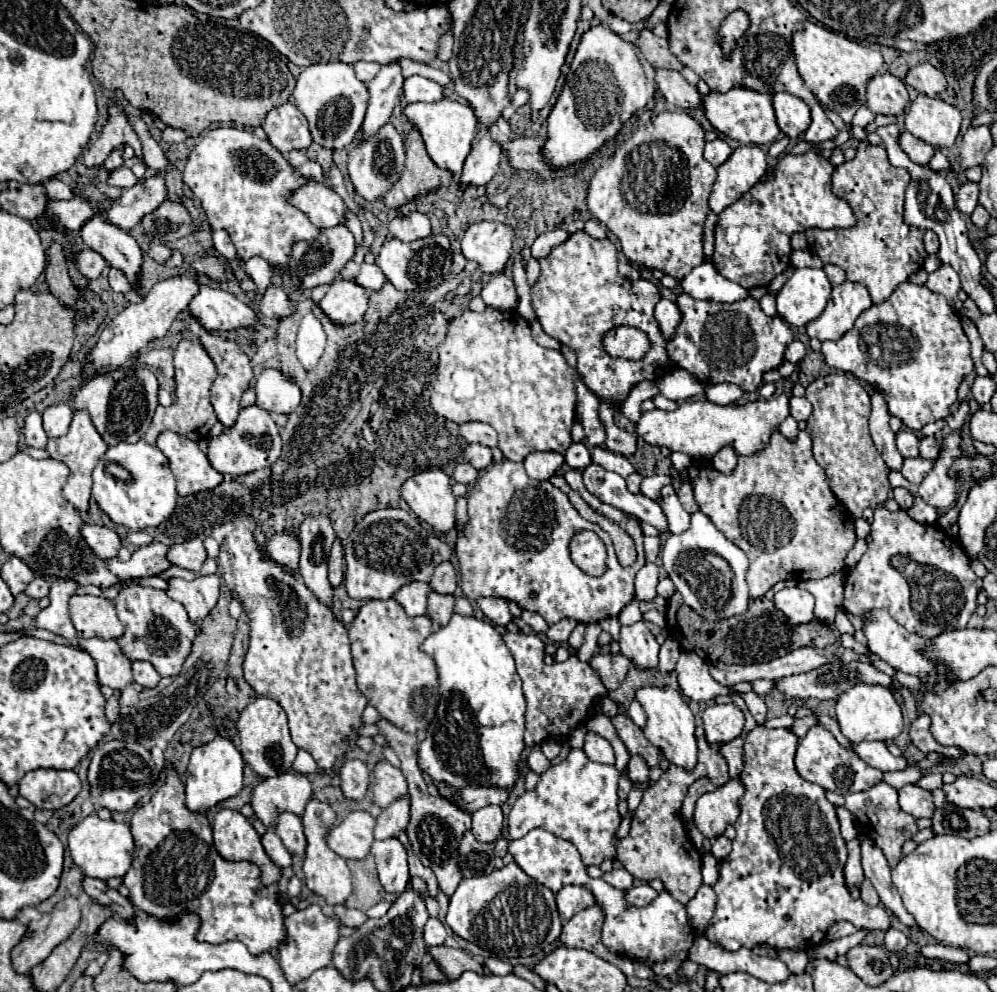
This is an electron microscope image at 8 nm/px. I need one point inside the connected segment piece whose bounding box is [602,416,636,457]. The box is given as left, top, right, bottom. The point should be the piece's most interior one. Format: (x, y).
(621, 441)

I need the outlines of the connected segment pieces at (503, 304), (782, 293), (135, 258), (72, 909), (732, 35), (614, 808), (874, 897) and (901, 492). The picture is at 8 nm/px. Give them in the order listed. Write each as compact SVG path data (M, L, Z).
M498 273L492 281L488 281L480 293L484 303L488 307L494 307L498 311L512 311L516 309L518 297L514 291L514 281L510 273Z
M796 269L784 287L774 295L778 315L792 327L818 319L830 299L832 285L822 269Z
M92 215L80 227L78 235L90 249L100 253L112 267L122 269L130 283L138 279L142 251L134 237L130 237L116 225L106 223L100 215Z
M74 897L60 901L52 913L42 915L42 919L30 921L28 935L24 935L10 953L14 969L26 975L34 965L42 963L58 943L66 941L78 923L80 907Z
M734 11L734 15L728 15L722 21L722 27L718 29L718 33L720 33L722 49L726 53L730 53L734 49L734 39L738 39L738 35L742 35L742 31L746 31L748 25L750 25L750 21L746 19L744 11Z
M572 749L570 755L558 763L552 765L546 773L540 775L538 785L532 791L526 791L522 797L516 799L510 815L508 815L508 833L510 839L520 839L534 827L546 829L554 833L560 839L566 839L574 843L578 853L582 855L582 861L586 865L600 865L604 859L614 859L616 857L616 829L620 825L620 815L618 815L618 769L614 765L600 765L600 763L590 763L586 759L586 753L582 749Z
M864 879L862 885L860 885L860 899L862 899L864 903L868 903L868 905L878 905L878 903L880 903L878 893L876 893L876 889L872 887L872 883L870 883L868 879Z
M896 487L896 489L894 489L894 499L896 499L896 503L898 503L902 509L910 509L912 503L914 503L912 493L906 491L904 487Z

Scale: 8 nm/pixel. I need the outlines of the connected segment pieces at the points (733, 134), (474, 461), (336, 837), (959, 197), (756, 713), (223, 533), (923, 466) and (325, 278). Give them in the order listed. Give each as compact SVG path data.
M734 87L726 93L712 91L704 97L704 113L714 129L718 129L728 139L734 139L742 145L764 145L774 143L780 129L774 117L772 109L772 95L770 93L758 93L744 87Z
M470 443L466 447L466 459L474 469L484 471L484 469L488 469L492 465L492 451L490 451L490 447L484 447L484 445L478 445L478 443Z
M366 811L350 813L338 827L330 831L330 849L344 859L364 859L374 843L374 823L374 817Z
M966 181L960 185L958 193L956 193L956 207L964 213L964 215L970 215L974 211L974 207L978 205L978 183L972 183L972 181Z
M750 691L750 693L738 693L738 695L742 695L742 699L746 701L746 707L750 709L752 717L762 725L766 721L766 705L764 705L764 699L762 697L758 699L758 695L754 691Z
M238 511L230 523L216 527L212 533L220 543L220 555L216 557L218 573L224 585L240 597L242 607L250 617L250 649L244 659L244 679L256 691L256 695L264 695L280 703L288 715L288 725L296 747L308 751L318 765L318 773L326 775L336 767L344 753L356 747L362 711L368 703L362 693L358 695L348 631L344 623L334 617L334 611L302 583L300 575L288 571L268 557L268 553L256 543L254 529L256 519L244 511Z
M910 457L904 459L904 467L902 467L902 475L914 483L914 485L920 485L924 481L924 477L932 471L936 461L930 461L930 459L922 459L922 457Z
M346 225L322 229L320 237L314 239L314 243L296 243L292 257L290 257L290 277L300 289L314 289L316 285L328 285L332 283L344 265L354 257L354 237L348 231Z

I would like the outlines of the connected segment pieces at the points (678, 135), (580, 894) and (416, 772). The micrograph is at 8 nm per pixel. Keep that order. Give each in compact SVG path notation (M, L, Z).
M664 111L656 115L648 127L640 127L618 151L606 159L594 173L588 187L588 209L602 221L622 245L622 253L630 263L660 269L664 275L684 279L696 265L704 261L702 235L704 221L710 213L708 197L716 181L716 169L702 157L704 129L688 113Z
M568 885L562 891L558 891L556 895L556 903L558 903L558 913L562 919L570 919L572 915L576 915L582 909L588 909L596 903L594 895L590 895L590 891L586 891L584 887L578 885Z
M378 721L378 725L384 731L384 737L388 739L390 747L396 751L396 755L402 761L402 773L408 779L408 789L410 789L410 803L412 803L412 817L410 817L410 825L406 829L408 833L408 841L412 843L414 855L422 861L424 867L430 867L438 879L440 891L444 895L452 895L458 887L458 883L462 881L462 873L460 873L460 865L458 865L458 847L462 841L462 835L470 829L470 813L462 811L460 807L452 805L446 799L434 797L428 793L428 785L424 781L424 775L416 763L416 735L410 735L402 729L398 729L396 725L388 723L388 721Z

